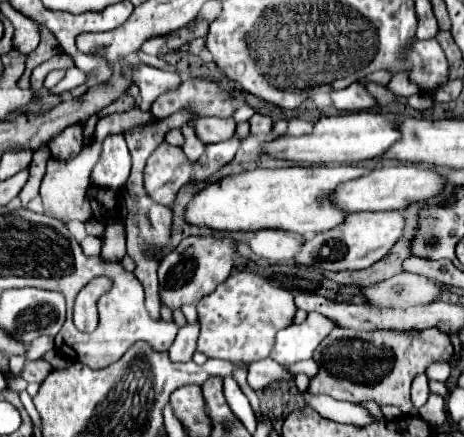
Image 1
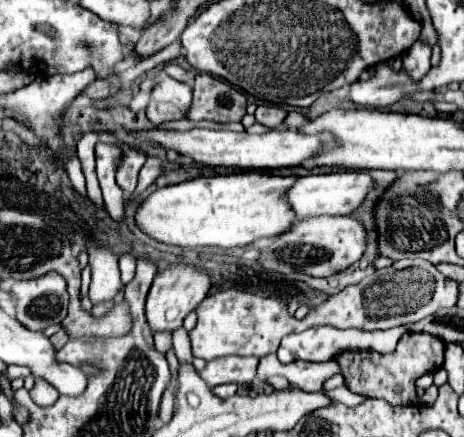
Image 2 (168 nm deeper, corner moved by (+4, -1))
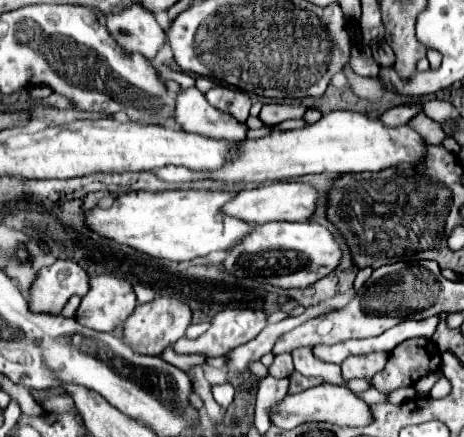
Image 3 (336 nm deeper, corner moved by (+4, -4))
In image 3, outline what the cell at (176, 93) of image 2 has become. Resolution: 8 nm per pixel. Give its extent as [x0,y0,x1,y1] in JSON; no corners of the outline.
[175,88,249,142]

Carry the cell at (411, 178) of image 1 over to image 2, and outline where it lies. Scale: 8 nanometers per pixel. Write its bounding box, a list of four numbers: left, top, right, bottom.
[289,171,375,219]

